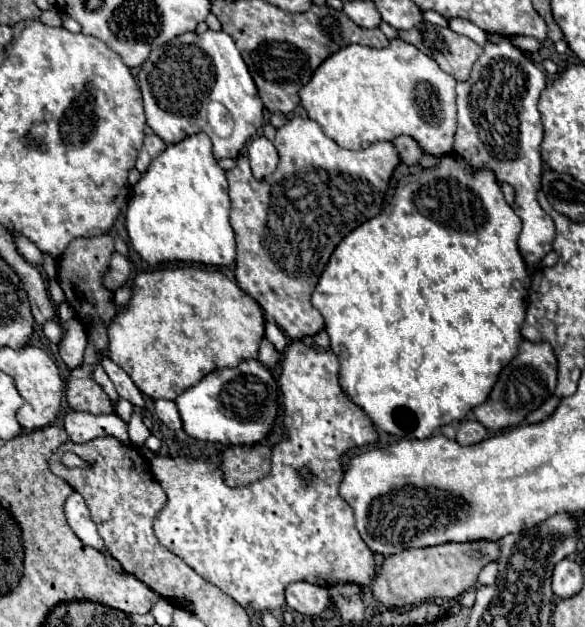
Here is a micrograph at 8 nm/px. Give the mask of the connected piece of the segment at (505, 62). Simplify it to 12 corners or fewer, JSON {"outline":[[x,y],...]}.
{"outline":[[509,39],[457,83],[455,153],[515,187],[531,269],[555,227],[537,203],[541,73]]}

